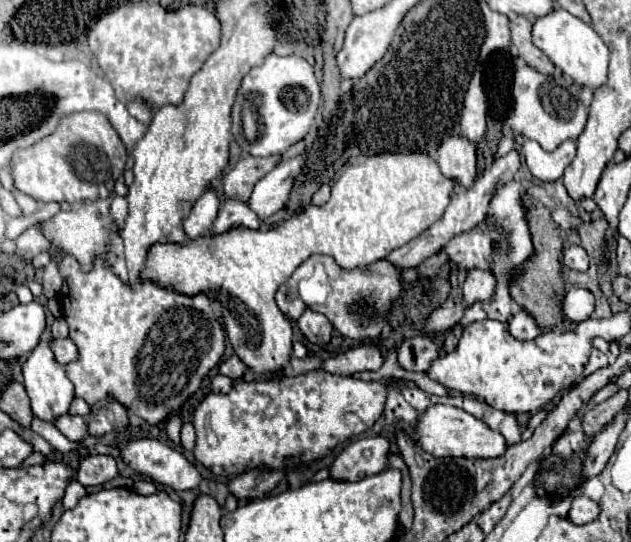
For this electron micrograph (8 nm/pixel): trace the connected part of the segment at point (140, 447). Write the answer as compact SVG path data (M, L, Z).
M156 439L128 443L128 447L122 449L122 459L132 469L152 477L156 483L172 487L174 491L198 489L202 483L198 469L180 451Z

